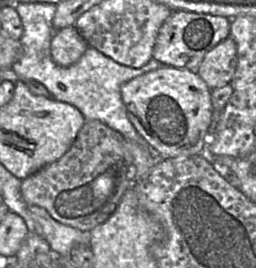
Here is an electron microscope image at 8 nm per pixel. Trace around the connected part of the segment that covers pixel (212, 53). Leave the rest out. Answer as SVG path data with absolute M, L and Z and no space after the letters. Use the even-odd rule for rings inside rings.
M229 36L205 54L196 72L210 90L213 90L230 83L236 66L237 45Z

